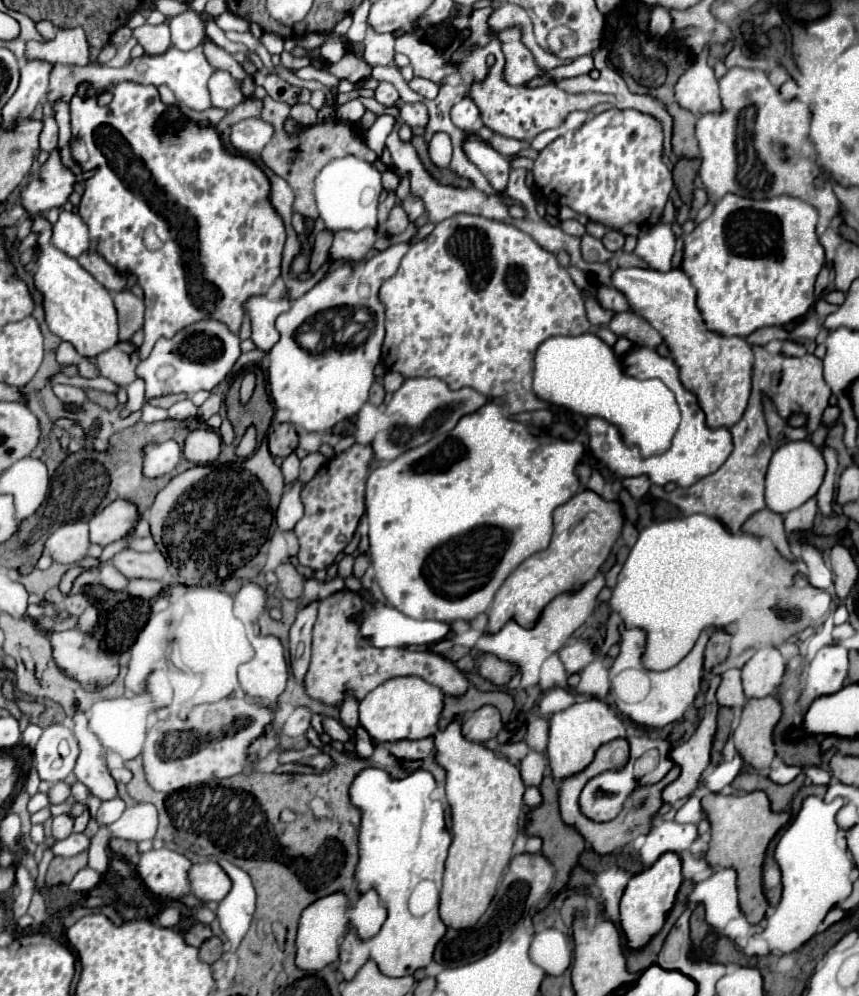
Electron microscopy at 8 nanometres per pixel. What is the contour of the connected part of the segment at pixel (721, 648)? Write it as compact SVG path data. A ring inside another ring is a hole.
M715 630L709 638L709 644L707 644L707 650L705 650L705 674L709 678L715 678L711 674L711 668L721 664L723 660L727 660L729 656L729 646L731 646L731 636L723 630Z

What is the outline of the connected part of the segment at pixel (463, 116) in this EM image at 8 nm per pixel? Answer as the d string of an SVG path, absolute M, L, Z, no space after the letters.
M465 96L461 98L453 108L451 108L451 120L457 128L461 130L469 130L475 132L481 124L481 116L479 116L479 108L473 102L473 98Z

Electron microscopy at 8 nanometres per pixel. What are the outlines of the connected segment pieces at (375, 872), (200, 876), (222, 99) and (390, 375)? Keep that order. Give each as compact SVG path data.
M367 768L357 774L355 782L351 784L351 802L361 808L363 818L361 818L361 832L359 832L359 848L361 848L361 858L357 864L357 895L366 892L369 888L374 888L381 898L381 902L387 906L387 920L381 928L381 932L365 942L361 942L353 932L349 932L341 943L339 952L339 974L343 980L355 978L359 968L367 960L375 960L379 970L391 978L403 978L403 976L413 976L417 968L425 968L433 962L433 952L443 934L447 932L445 924L439 918L437 910L431 910L429 914L415 918L407 910L407 900L415 888L417 882L421 880L433 880L437 886L441 884L443 878L443 864L447 858L447 848L451 844L451 836L445 824L445 810L439 800L431 800L431 792L435 790L435 780L429 772L425 770L415 770L403 780L391 778L385 770L381 768Z
M205 862L205 864L193 864L189 870L191 880L191 892L203 900L223 900L231 890L231 878L217 862Z
M217 70L211 76L211 80L209 80L209 92L211 92L213 106L225 108L225 110L231 110L239 102L245 100L241 90L239 90L239 82L235 82L231 78L231 74L227 74L225 70Z
M387 372L385 378L383 378L383 384L385 384L387 392L397 392L403 382L405 382L405 378L399 372Z

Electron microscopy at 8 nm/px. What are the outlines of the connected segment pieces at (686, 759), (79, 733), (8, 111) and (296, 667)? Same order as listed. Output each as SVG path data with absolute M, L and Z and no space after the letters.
M711 686L709 692L707 692L707 704L705 704L705 708L703 708L703 718L701 718L701 724L699 724L697 732L695 732L689 740L683 740L681 744L675 744L675 746L671 748L671 752L669 752L669 758L671 758L675 764L681 766L681 776L679 776L675 782L671 782L671 784L663 790L663 802L675 804L675 802L679 802L679 800L689 798L689 796L695 792L695 788L699 786L701 774L703 774L705 768L709 766L711 742L713 742L713 736L715 736L715 730L717 730L717 710L719 710L717 700L713 698L713 694L715 694L715 686Z
M77 712L73 718L73 732L79 740L79 758L75 764L75 778L79 782L83 782L91 794L95 794L99 800L113 800L119 798L117 792L117 782L113 780L113 776L109 774L107 762L105 762L105 750L101 748L97 736L93 732L89 732L87 726L87 716Z
M27 60L21 66L19 88L1 110L1 130L13 130L17 126L17 120L31 118L35 106L47 92L51 68L53 66L49 62L41 60Z
M313 600L307 606L303 606L299 610L297 620L291 626L291 634L289 634L291 668L299 682L305 678L309 660L311 660L311 630L313 630L315 618L317 618L317 608L319 608L319 600Z

